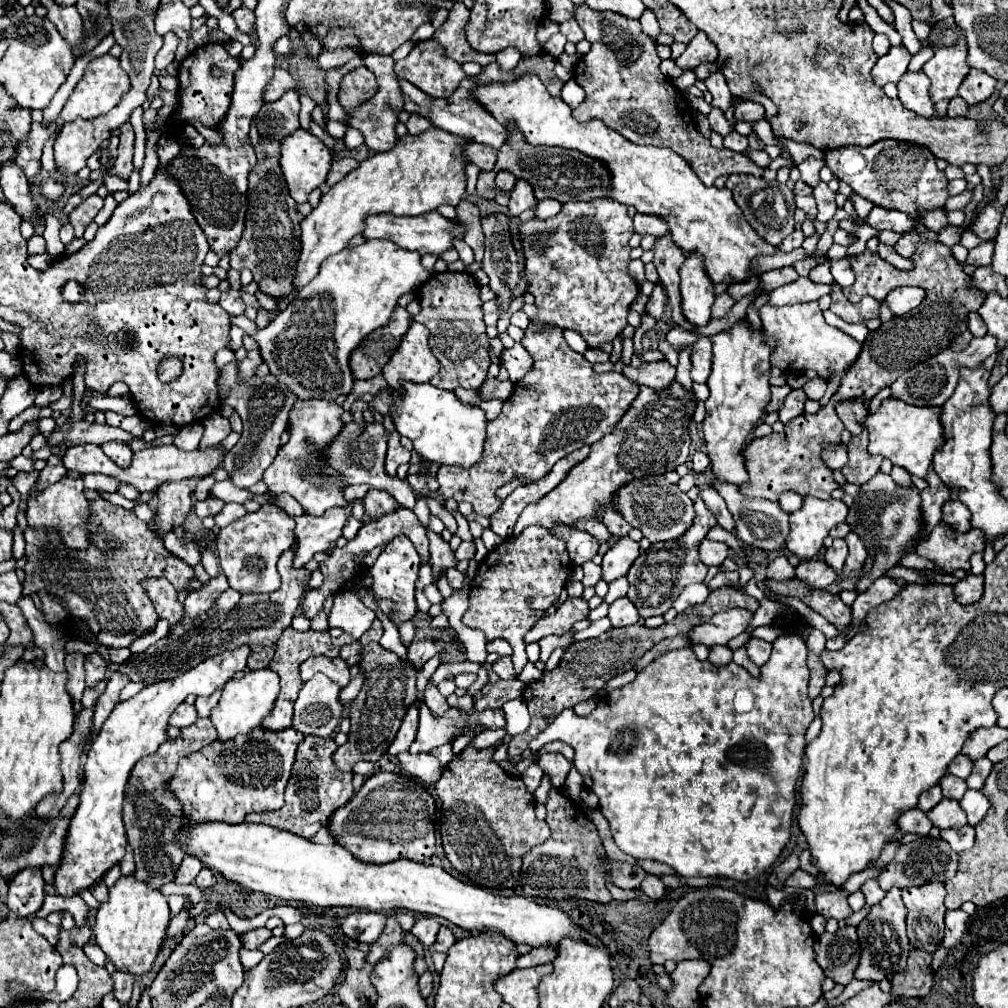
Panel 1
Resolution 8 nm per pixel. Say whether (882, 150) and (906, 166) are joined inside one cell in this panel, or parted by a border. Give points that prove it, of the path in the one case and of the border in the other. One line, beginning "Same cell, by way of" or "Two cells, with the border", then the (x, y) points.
Same cell, by way of (898, 154)

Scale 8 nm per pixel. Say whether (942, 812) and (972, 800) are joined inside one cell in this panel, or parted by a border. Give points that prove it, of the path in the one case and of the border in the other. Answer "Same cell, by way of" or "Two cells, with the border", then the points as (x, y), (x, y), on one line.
Two cells, with the border (959, 801), (961, 807), (963, 808), (963, 811), (965, 811), (965, 813), (967, 814), (968, 824)

